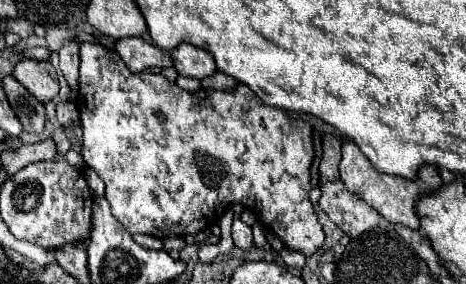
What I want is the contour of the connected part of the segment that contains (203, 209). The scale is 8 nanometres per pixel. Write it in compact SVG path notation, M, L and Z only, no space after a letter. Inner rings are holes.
M91 42L81 44L81 72L79 74L81 76L79 76L79 92L77 92L75 106L79 110L79 120L81 120L81 128L83 128L81 156L83 156L85 164L89 168L93 168L101 176L101 180L105 182L105 198L111 204L111 214L131 234L151 234L151 236L161 238L161 240L165 236L169 236L171 232L177 236L195 234L207 228L209 224L217 222L221 218L221 214L227 210L227 204L241 202L267 226L267 230L275 232L287 248L299 250L305 256L311 256L323 244L325 234L323 234L323 228L313 212L313 204L309 202L309 190L311 190L309 168L313 162L313 140L311 140L311 126L307 122L293 122L293 118L285 110L263 104L261 98L253 90L247 90L245 84L239 84L235 90L229 90L229 92L207 90L207 88L187 92L187 90L181 90L175 82L169 82L159 72L143 70L139 74L133 74L133 72L129 72L129 68L125 66L125 62L121 60L121 56L115 50L103 48L101 44L91 44Z

